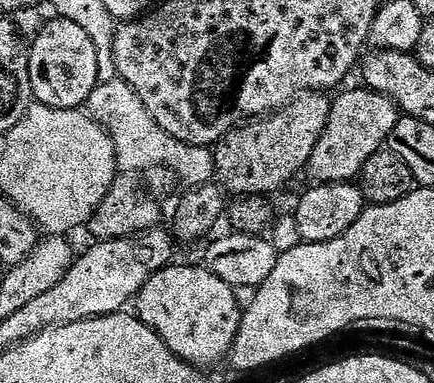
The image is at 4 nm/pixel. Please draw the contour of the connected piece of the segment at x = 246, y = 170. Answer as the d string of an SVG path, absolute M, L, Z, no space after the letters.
M302 91L296 99L291 100L285 107L274 110L272 113L266 114L264 117L258 118L256 121L246 122L249 123L246 127L241 127L241 125L234 126L233 130L220 136L219 142L221 142L221 144L218 145L217 151L215 150L215 167L219 172L219 175L222 175L222 177L225 178L226 184L224 183L224 186L228 188L229 191L230 189L233 190L233 195L237 197L245 195L264 196L266 194L265 191L279 190L280 187L292 177L292 175L297 175L299 173L301 175L302 172L306 170L311 153L314 152L315 145L319 141L320 135L324 131L324 127L327 125L328 115L331 113L332 103L333 99L330 98L330 96L324 91Z

